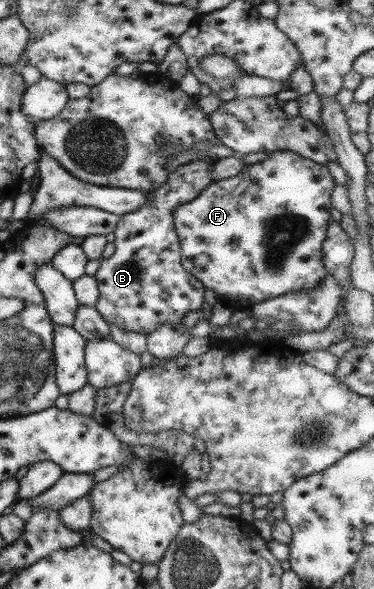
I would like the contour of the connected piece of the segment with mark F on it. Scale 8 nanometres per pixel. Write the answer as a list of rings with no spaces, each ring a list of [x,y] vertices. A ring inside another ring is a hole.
[[[288,150],[271,151],[266,159],[248,165],[238,175],[227,180],[215,180],[198,197],[179,205],[172,214],[180,241],[182,267],[204,289],[214,292],[231,311],[250,309],[256,303],[286,293],[316,290],[327,274],[322,264],[321,246],[325,239],[325,227],[328,227],[328,221],[332,221],[328,209],[334,185],[325,164],[310,161]]]

